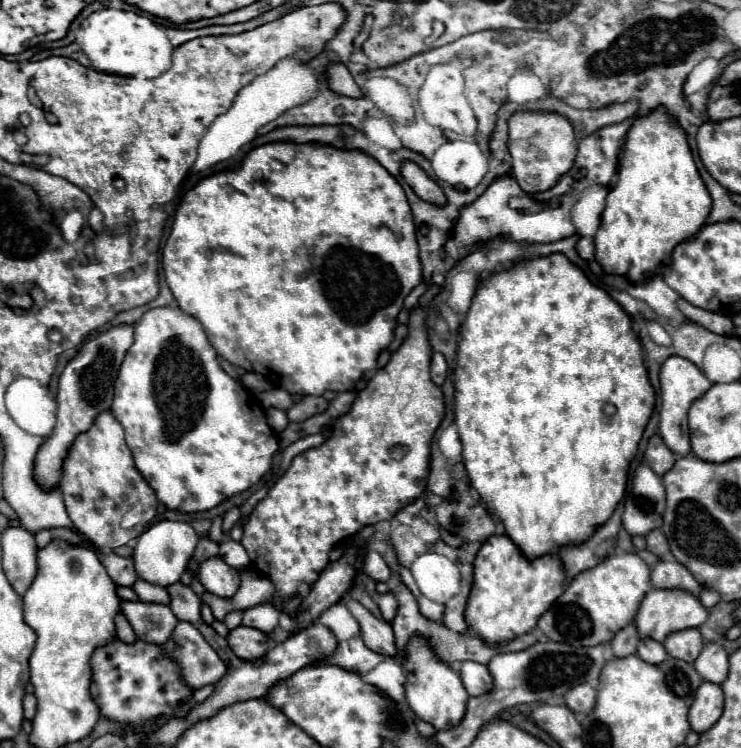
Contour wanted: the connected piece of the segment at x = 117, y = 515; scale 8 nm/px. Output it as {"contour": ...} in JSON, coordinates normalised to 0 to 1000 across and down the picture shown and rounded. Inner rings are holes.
{"contour":[[[144,548],[144,551],[136,551],[131,559],[128,559],[128,567],[117,575],[117,578],[109,578],[104,586],[101,586],[101,594],[96,596],[96,604],[90,604],[90,615],[85,615],[85,636],[80,642],[80,652],[85,658],[85,666],[88,666],[88,679],[90,679],[90,687],[93,693],[99,695],[99,703],[104,711],[115,714],[128,730],[134,733],[158,733],[158,730],[166,730],[171,727],[174,722],[179,722],[182,717],[188,717],[188,711],[198,703],[201,695],[209,693],[212,687],[212,676],[215,676],[215,668],[206,658],[206,652],[193,642],[190,631],[182,626],[182,618],[179,618],[179,610],[177,610],[177,602],[171,599],[169,594],[169,580],[166,580],[166,570],[155,561],[155,556]],[[182,671],[190,671],[193,679],[196,679],[196,690],[193,690],[193,698],[190,703],[179,706],[179,709],[166,709],[163,706],[163,693],[166,687],[182,674]]]}

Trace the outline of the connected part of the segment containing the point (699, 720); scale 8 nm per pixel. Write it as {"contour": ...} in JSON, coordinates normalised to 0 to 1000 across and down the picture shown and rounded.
{"contour":[[[946,912],[946,917],[938,925],[938,936],[930,947],[930,968],[938,979],[957,976],[976,952],[976,922],[970,914]]]}

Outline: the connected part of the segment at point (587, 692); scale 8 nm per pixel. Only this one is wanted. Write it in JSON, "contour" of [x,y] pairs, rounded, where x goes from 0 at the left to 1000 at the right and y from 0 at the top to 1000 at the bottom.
{"contour":[[[779,914],[760,933],[762,933],[762,944],[768,949],[795,952],[803,944],[803,920],[798,920],[798,914]]]}

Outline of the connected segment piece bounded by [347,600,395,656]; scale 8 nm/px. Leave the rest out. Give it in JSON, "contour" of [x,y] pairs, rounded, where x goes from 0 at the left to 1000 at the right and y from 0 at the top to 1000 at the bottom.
{"contour":[[[468,802],[468,813],[484,834],[487,853],[490,853],[493,864],[501,866],[503,872],[517,874],[517,877],[533,877],[533,856],[530,856],[528,837],[522,832],[506,826],[482,802]]]}

